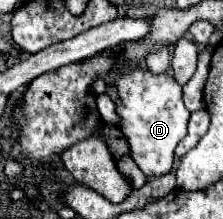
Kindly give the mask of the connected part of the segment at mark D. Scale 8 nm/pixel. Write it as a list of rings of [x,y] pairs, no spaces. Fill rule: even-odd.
[[[129,68],[117,74],[115,88],[119,94],[115,102],[115,112],[119,116],[117,128],[129,144],[129,154],[133,162],[147,178],[171,172],[175,148],[185,138],[189,122],[189,110],[181,100],[181,86],[167,72],[153,74],[149,70]]]

